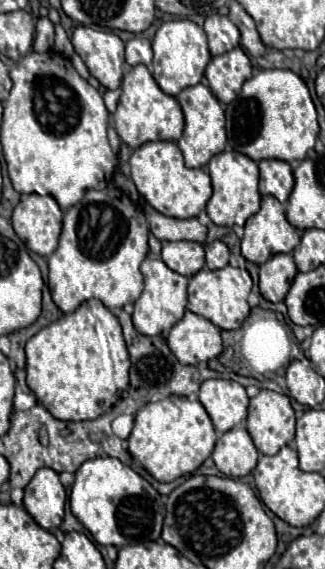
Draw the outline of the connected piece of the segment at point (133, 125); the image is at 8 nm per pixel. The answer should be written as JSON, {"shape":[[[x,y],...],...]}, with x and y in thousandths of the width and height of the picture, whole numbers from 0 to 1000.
{"shape":[[[409,116],[372,144],[372,169],[366,169],[366,183],[360,183],[360,197],[348,200],[348,218],[354,228],[372,243],[372,250],[385,250],[397,260],[428,260],[446,250],[471,250],[471,246],[526,246],[545,250],[563,236],[569,225],[569,207],[563,207],[563,193],[551,186],[551,179],[532,169],[514,169],[471,141],[465,127],[452,120]]]}

